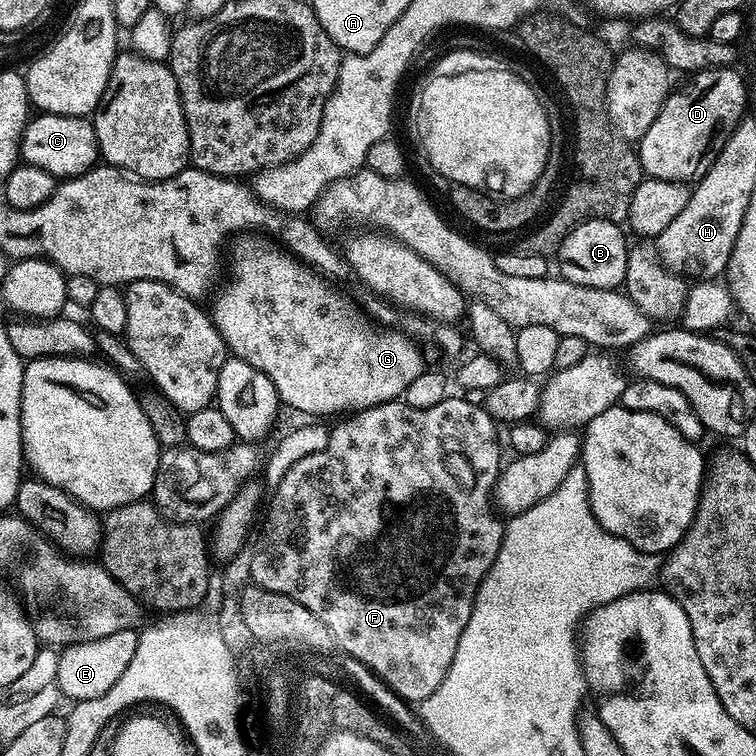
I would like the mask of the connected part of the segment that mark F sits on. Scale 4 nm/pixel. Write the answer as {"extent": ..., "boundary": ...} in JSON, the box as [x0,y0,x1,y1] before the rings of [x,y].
{"extent":[248,394,506,701],"boundary":[[[460,394],[449,395],[447,400],[438,402],[438,406],[426,406],[426,410],[418,410],[402,398],[388,400],[384,404],[365,408],[348,419],[345,424],[329,431],[328,441],[322,450],[296,462],[275,485],[276,493],[269,504],[267,501],[259,525],[260,537],[256,540],[252,561],[248,564],[251,583],[274,594],[286,594],[286,598],[294,598],[294,602],[306,606],[310,614],[318,614],[326,630],[330,630],[335,647],[341,648],[340,652],[345,657],[352,657],[364,664],[403,701],[408,698],[430,698],[430,694],[442,686],[442,678],[446,678],[446,670],[450,670],[450,662],[454,662],[458,638],[462,638],[462,630],[466,630],[466,622],[470,622],[470,610],[476,601],[476,587],[486,578],[502,546],[506,524],[503,519],[500,521],[501,513],[494,503],[496,482],[502,471],[502,436],[496,433],[497,421],[492,419],[487,407],[466,402]]]}

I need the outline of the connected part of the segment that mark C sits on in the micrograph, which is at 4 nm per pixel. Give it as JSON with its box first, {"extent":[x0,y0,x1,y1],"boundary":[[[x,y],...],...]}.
{"extent":[19,112,98,178],"boundary":[[[49,112],[36,114],[20,135],[19,159],[33,164],[57,178],[80,176],[98,164],[96,135],[91,119],[82,116],[55,116]]]}

